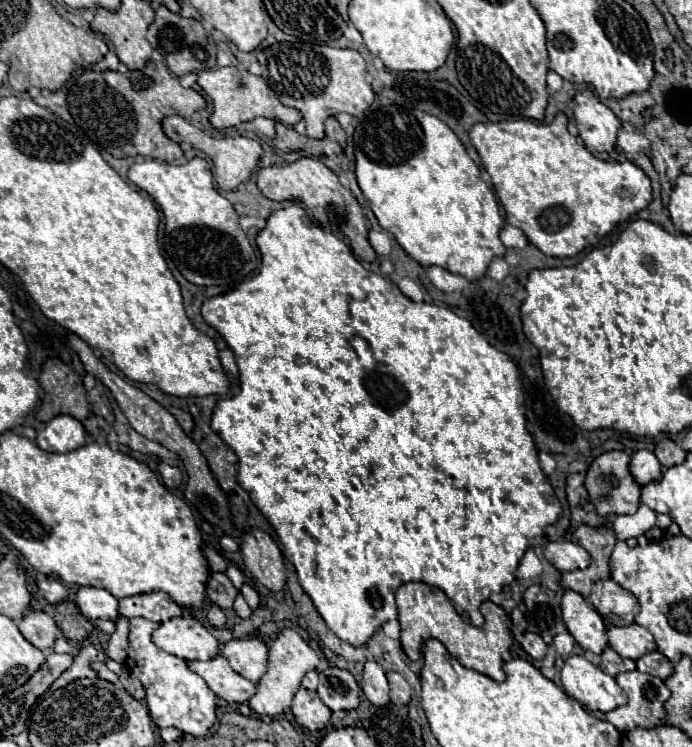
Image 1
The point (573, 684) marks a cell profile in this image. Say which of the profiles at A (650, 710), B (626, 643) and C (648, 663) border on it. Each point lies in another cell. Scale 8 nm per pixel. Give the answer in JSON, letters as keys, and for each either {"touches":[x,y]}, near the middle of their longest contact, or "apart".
{"A":{"touches":[624,692]},"B":"apart","C":"apart"}

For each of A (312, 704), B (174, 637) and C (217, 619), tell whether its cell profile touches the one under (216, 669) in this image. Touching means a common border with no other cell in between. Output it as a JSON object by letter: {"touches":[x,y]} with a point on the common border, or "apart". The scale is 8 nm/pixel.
{"A":"apart","B":{"touches":[204,660]},"C":"apart"}

